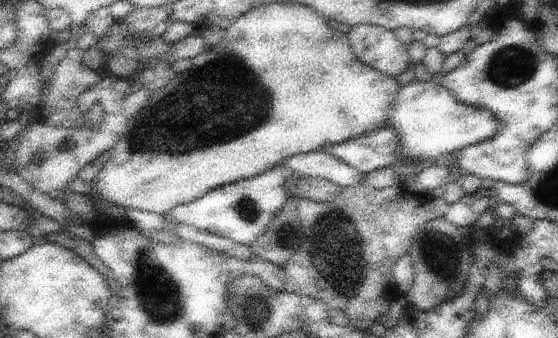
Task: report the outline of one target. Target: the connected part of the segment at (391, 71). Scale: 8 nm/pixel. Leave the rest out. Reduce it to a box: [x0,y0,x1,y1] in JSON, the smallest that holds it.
[347,24,412,78]

